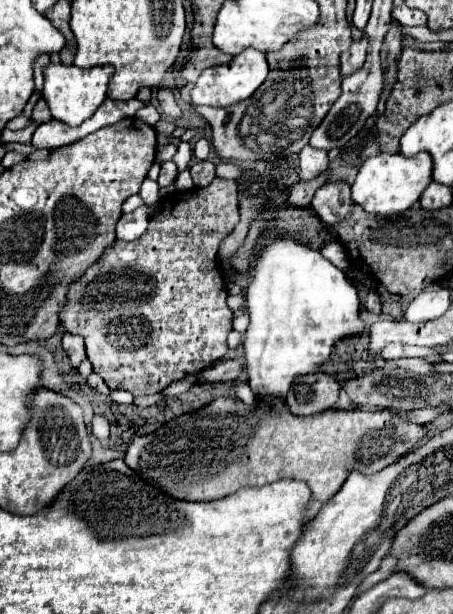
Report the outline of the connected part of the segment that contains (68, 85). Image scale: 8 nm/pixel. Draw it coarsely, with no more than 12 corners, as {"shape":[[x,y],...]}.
{"shape":[[50,64],[52,118],[80,126],[106,100],[112,66]]}

